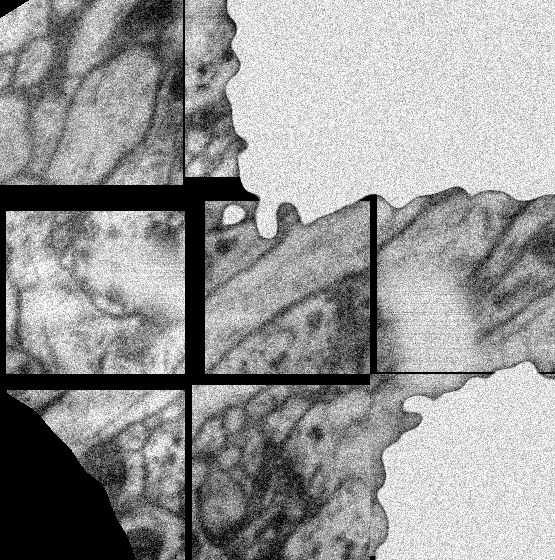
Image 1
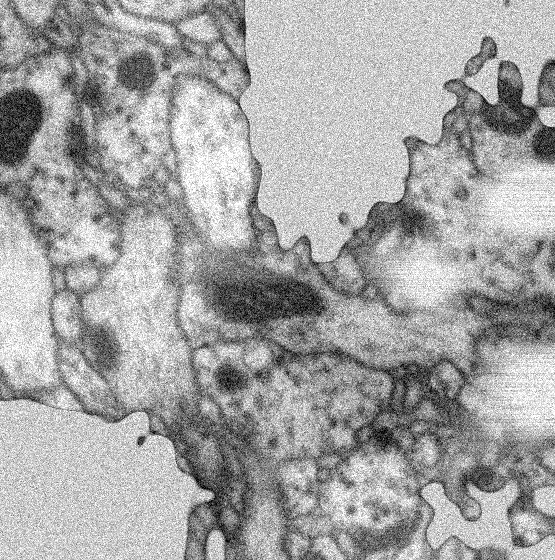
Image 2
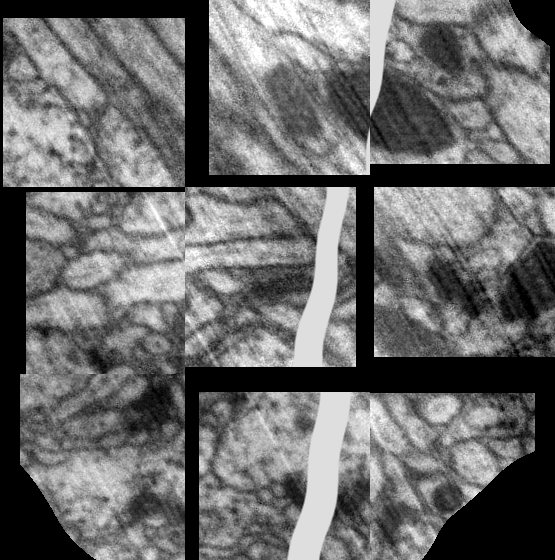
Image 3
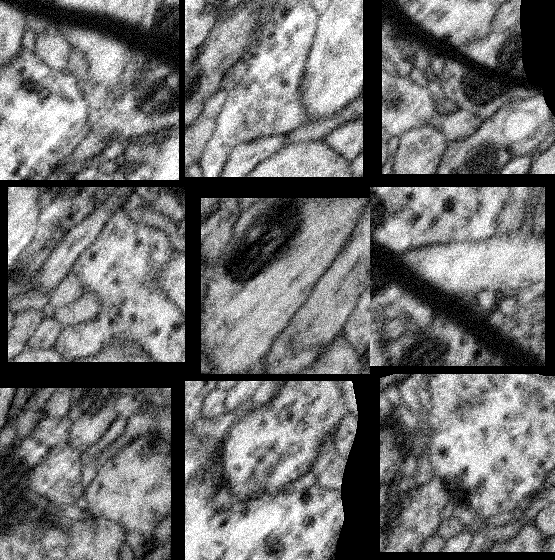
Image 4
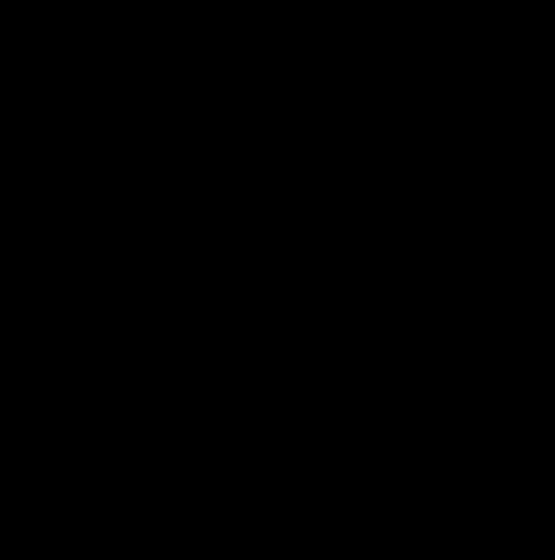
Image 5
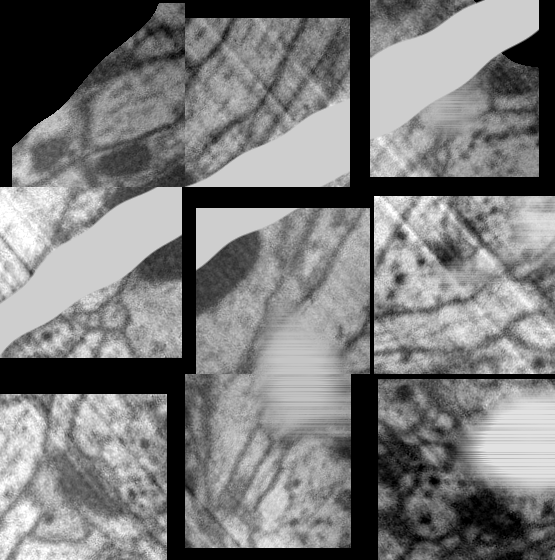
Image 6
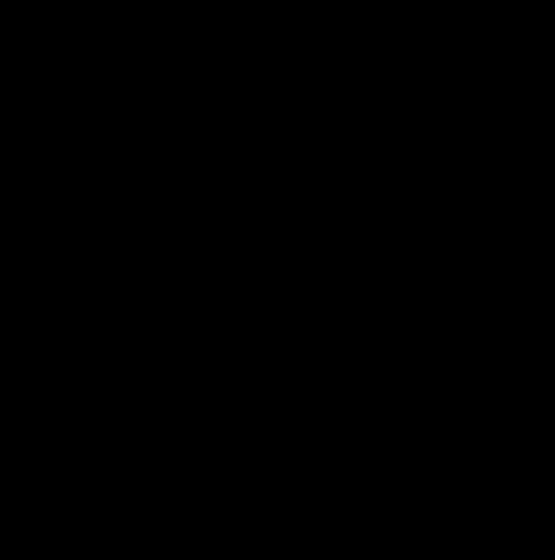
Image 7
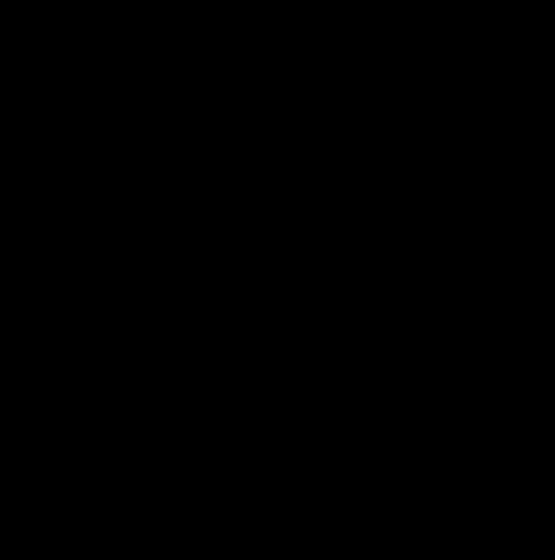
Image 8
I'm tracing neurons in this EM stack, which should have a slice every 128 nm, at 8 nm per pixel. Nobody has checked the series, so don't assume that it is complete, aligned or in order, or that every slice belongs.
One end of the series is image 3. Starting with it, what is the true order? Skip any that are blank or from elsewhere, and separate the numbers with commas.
3, 6, 1, 2, 4

